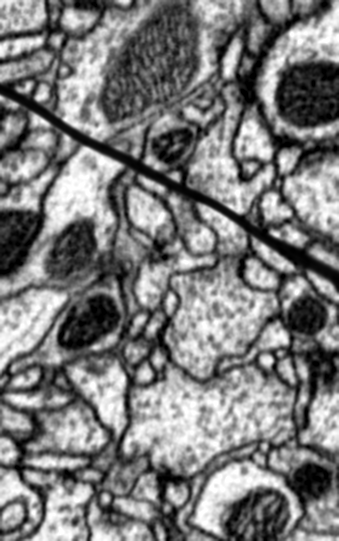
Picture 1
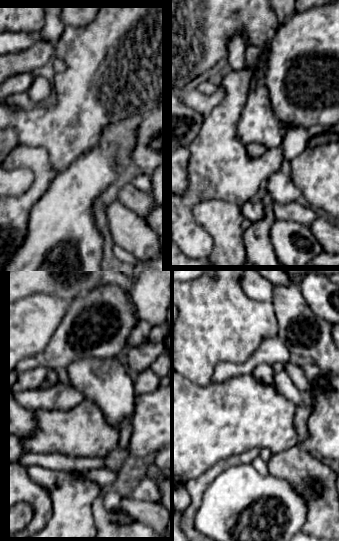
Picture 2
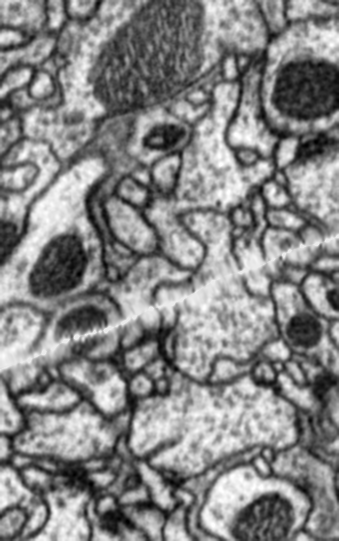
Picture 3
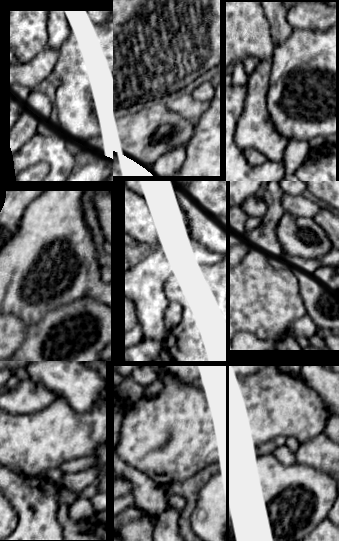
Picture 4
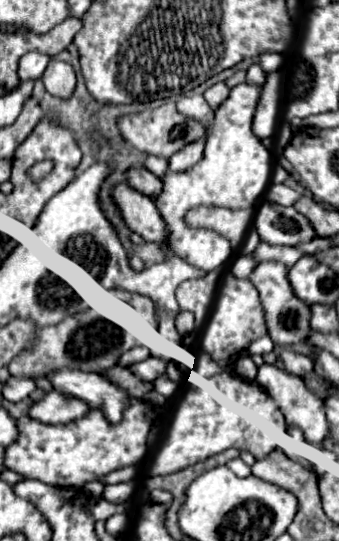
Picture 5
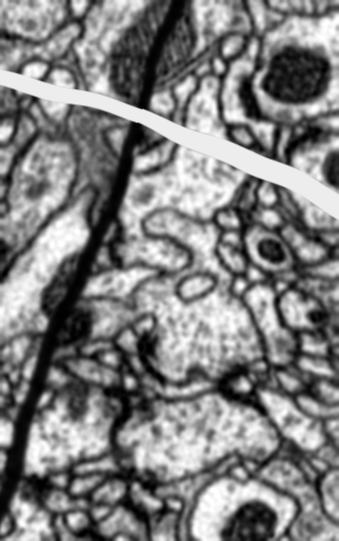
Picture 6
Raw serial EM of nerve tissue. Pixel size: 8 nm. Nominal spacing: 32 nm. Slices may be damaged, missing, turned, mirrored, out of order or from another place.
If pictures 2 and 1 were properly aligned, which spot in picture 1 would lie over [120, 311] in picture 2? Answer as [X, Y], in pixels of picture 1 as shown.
[117, 302]

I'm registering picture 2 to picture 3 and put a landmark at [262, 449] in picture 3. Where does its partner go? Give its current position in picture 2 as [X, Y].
[261, 450]

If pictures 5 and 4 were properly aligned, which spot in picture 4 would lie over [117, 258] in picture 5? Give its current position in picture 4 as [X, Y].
[87, 267]

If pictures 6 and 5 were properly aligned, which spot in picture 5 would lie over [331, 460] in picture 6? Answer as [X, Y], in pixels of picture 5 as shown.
[337, 449]

